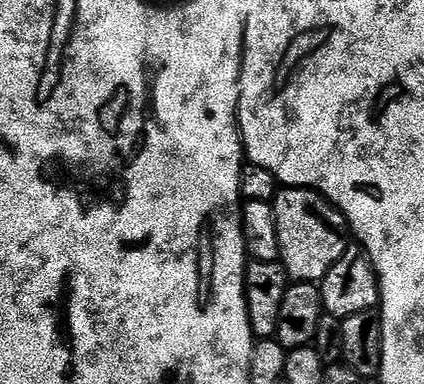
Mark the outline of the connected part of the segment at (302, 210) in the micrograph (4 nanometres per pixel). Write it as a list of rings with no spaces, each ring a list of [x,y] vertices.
[[[280,187],[274,198],[277,218],[278,261],[292,281],[301,284],[321,282],[329,270],[345,254],[349,246],[347,220],[331,201],[310,188]]]

